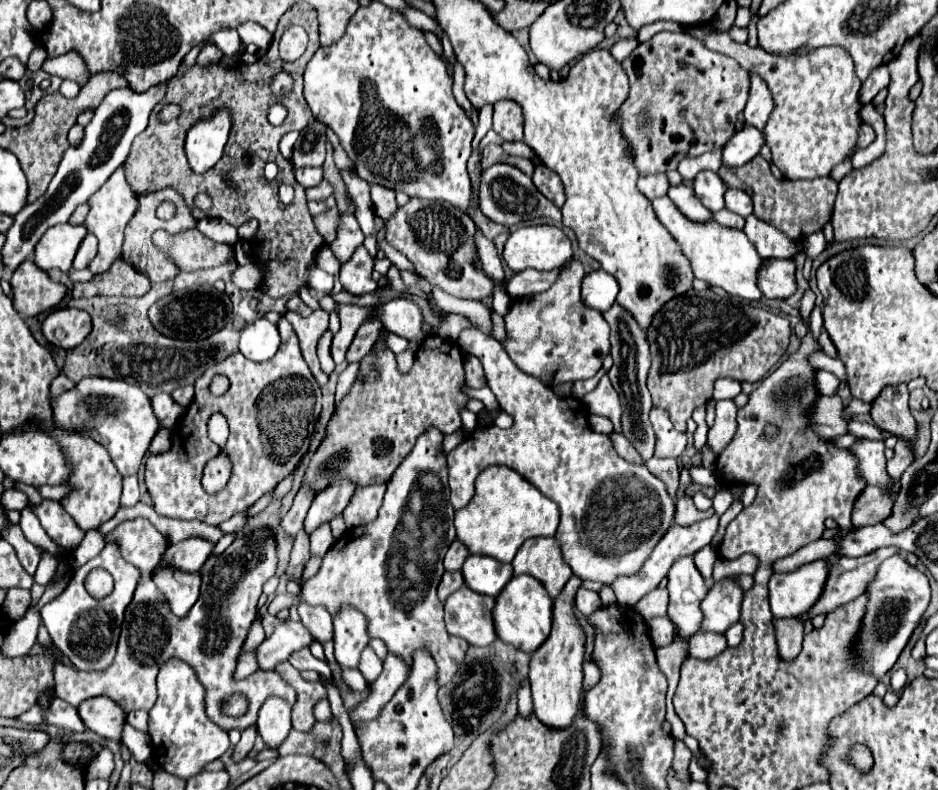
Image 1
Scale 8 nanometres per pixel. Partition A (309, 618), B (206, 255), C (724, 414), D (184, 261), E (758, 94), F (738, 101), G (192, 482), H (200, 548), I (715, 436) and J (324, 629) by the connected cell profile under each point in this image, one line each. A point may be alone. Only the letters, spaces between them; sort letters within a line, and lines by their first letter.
A J
B D
C I
E
F
G
H

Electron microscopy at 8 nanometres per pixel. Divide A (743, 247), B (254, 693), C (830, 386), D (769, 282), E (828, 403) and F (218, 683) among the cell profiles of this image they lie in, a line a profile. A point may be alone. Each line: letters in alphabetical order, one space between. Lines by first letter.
A
B F
C
D
E

